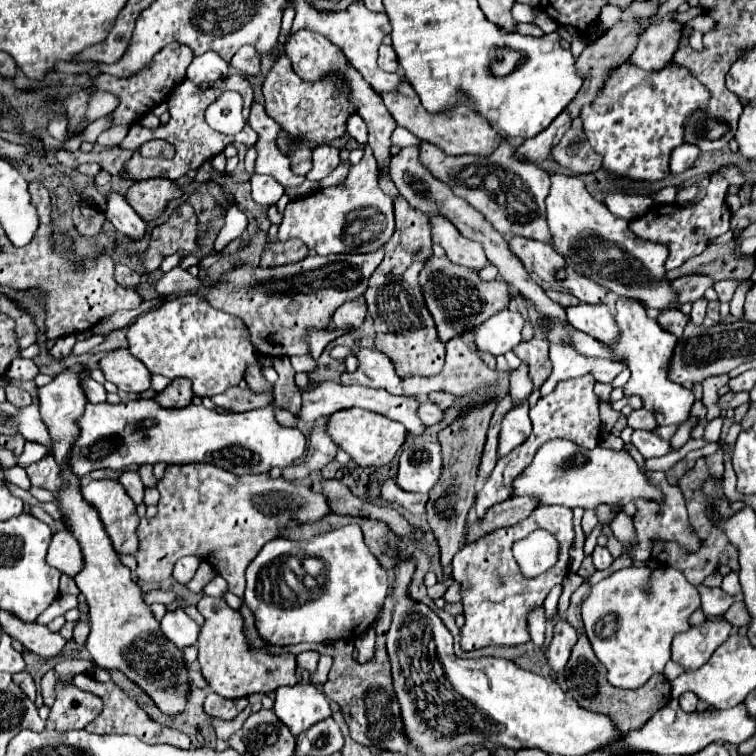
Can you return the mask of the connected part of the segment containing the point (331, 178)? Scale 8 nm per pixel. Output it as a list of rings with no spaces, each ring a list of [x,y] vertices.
[[[340,161],[340,165],[338,165],[328,177],[324,177],[324,179],[320,181],[320,187],[334,187],[334,185],[340,185],[340,183],[346,179],[350,167],[352,167],[350,161]]]

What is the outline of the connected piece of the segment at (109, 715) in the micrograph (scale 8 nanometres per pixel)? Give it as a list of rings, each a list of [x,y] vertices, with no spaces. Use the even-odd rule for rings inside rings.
[[[88,673],[74,675],[72,683],[76,687],[80,687],[84,691],[92,691],[94,695],[100,695],[104,699],[102,713],[92,723],[86,725],[88,733],[100,733],[100,735],[104,735],[104,733],[130,733],[130,735],[136,735],[144,743],[168,743],[168,745],[174,745],[174,747],[180,747],[180,749],[188,749],[190,747],[190,739],[182,731],[176,731],[176,729],[166,727],[166,725],[162,725],[158,721],[152,721],[146,715],[146,711],[142,707],[138,707],[138,703],[132,697],[128,697],[116,683],[112,683],[112,681],[106,681],[106,683],[96,681]]]

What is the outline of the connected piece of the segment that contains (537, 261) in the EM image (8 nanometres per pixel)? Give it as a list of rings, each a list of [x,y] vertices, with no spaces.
[[[512,237],[508,239],[508,247],[510,251],[522,261],[524,269],[528,271],[530,279],[534,279],[544,291],[548,289],[556,289],[556,291],[572,291],[580,301],[584,303],[602,303],[606,299],[608,289],[596,285],[592,279],[578,275],[568,263],[566,259],[554,251],[554,247],[550,243],[542,243],[542,241],[534,241],[534,239],[526,239],[526,237]]]

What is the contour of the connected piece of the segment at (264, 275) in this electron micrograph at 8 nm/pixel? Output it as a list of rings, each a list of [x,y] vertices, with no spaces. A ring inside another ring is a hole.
[[[384,247],[372,253],[338,253],[338,255],[310,255],[298,263],[284,267],[236,267],[224,275],[206,295],[206,301],[230,315],[240,317],[248,329],[258,353],[268,357],[292,357],[308,353],[308,331],[326,329],[332,315],[348,301],[364,295],[372,271],[384,259]]]

